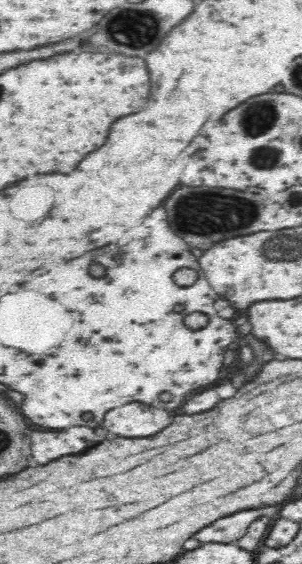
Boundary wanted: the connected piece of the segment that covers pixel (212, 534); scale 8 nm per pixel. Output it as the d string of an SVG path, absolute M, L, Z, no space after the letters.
M253 510L253 512L239 512L237 516L227 516L227 518L221 518L217 522L213 522L211 526L203 528L201 532L197 532L193 538L197 542L203 542L203 544L209 544L209 542L223 542L223 544L231 544L239 538L245 536L249 524L261 516L261 512Z

